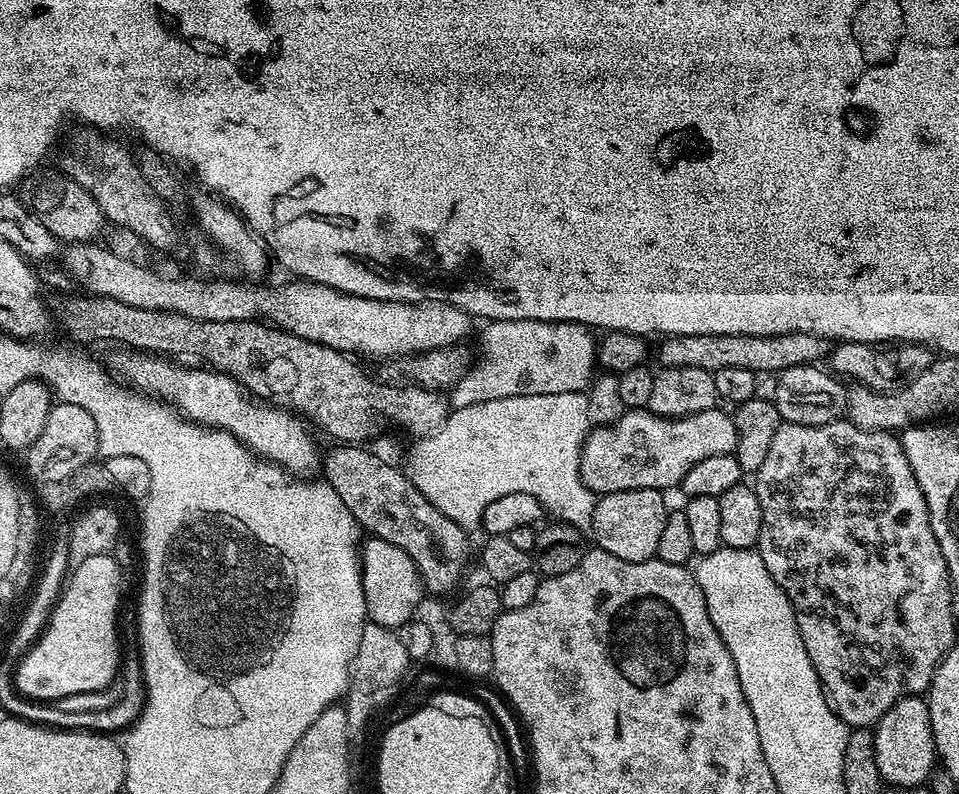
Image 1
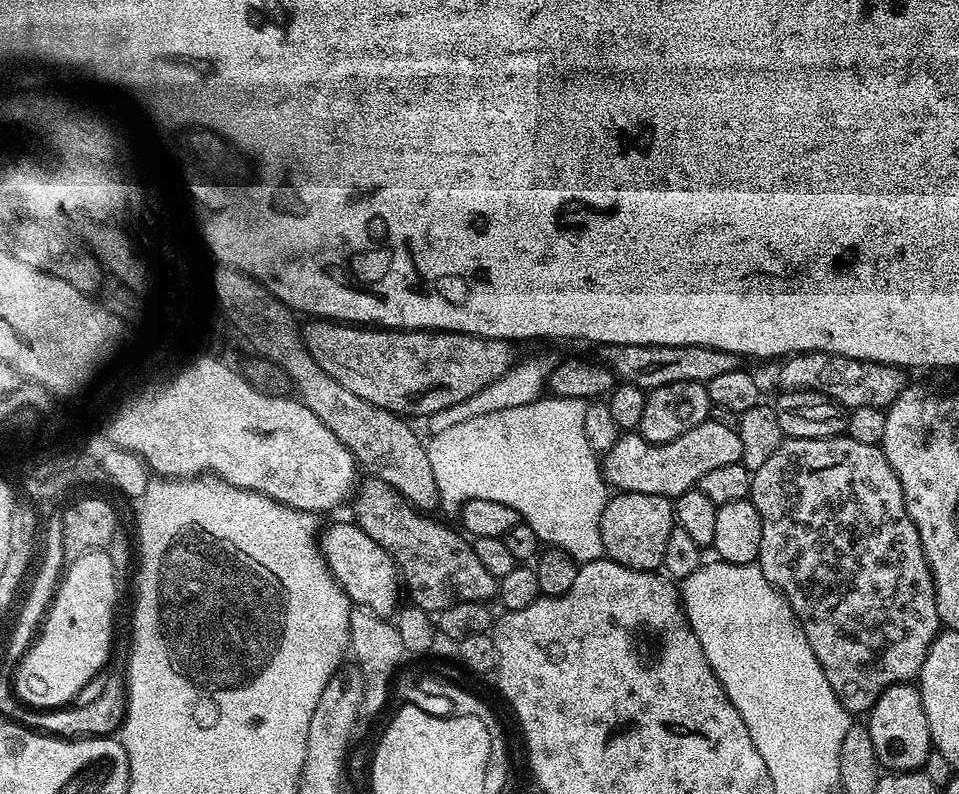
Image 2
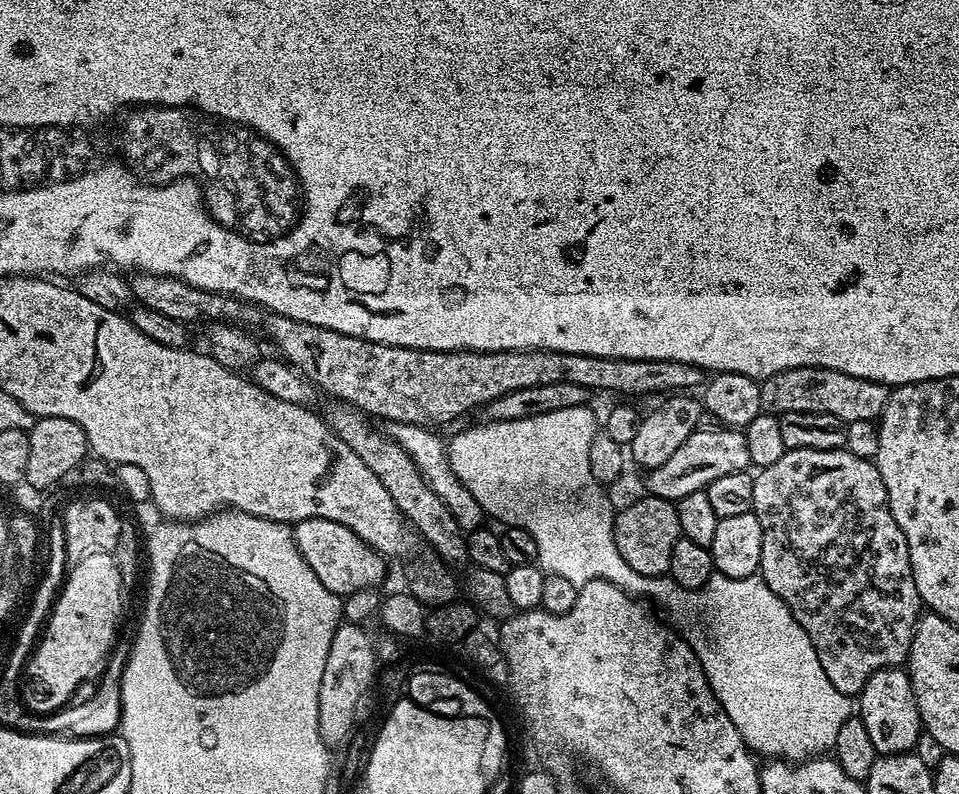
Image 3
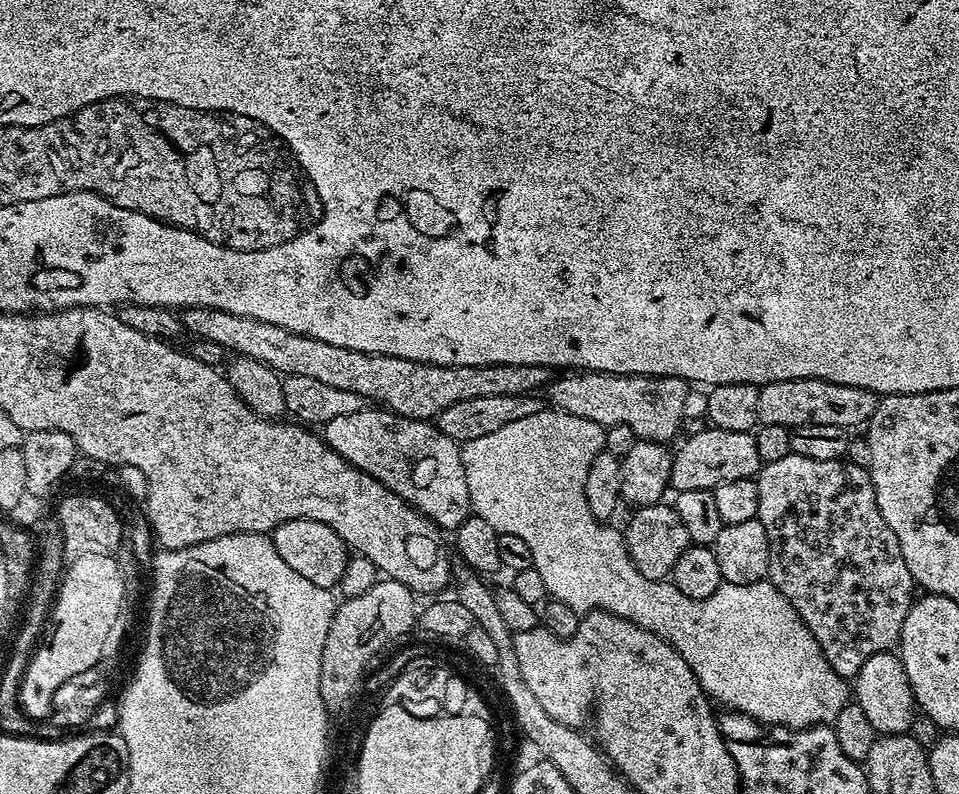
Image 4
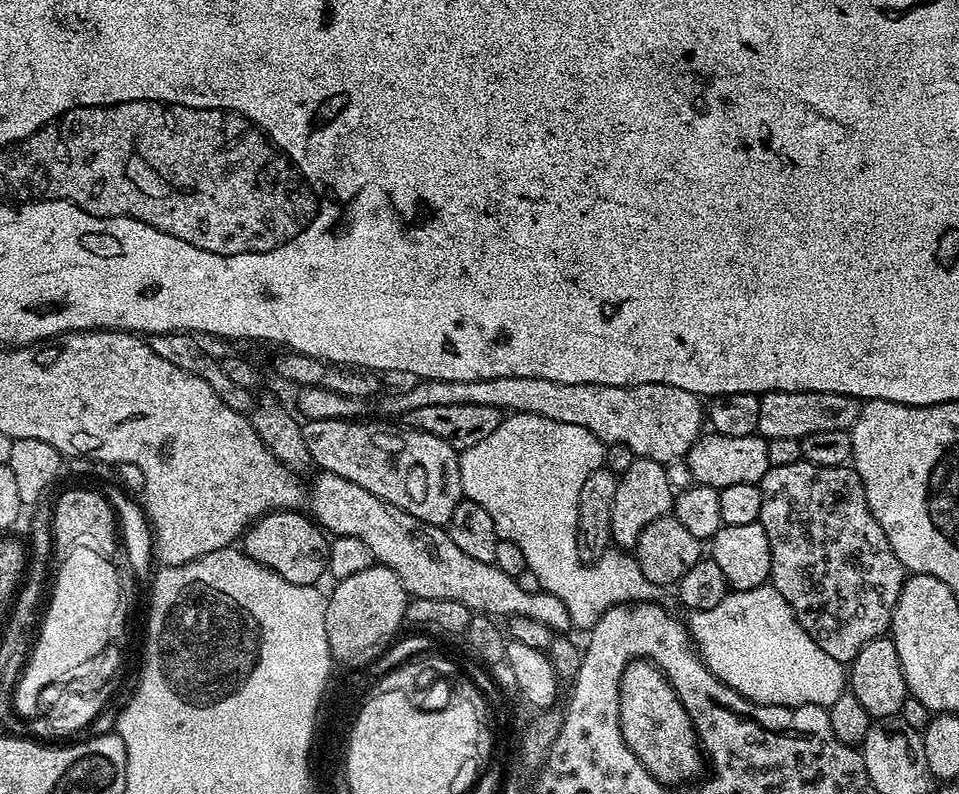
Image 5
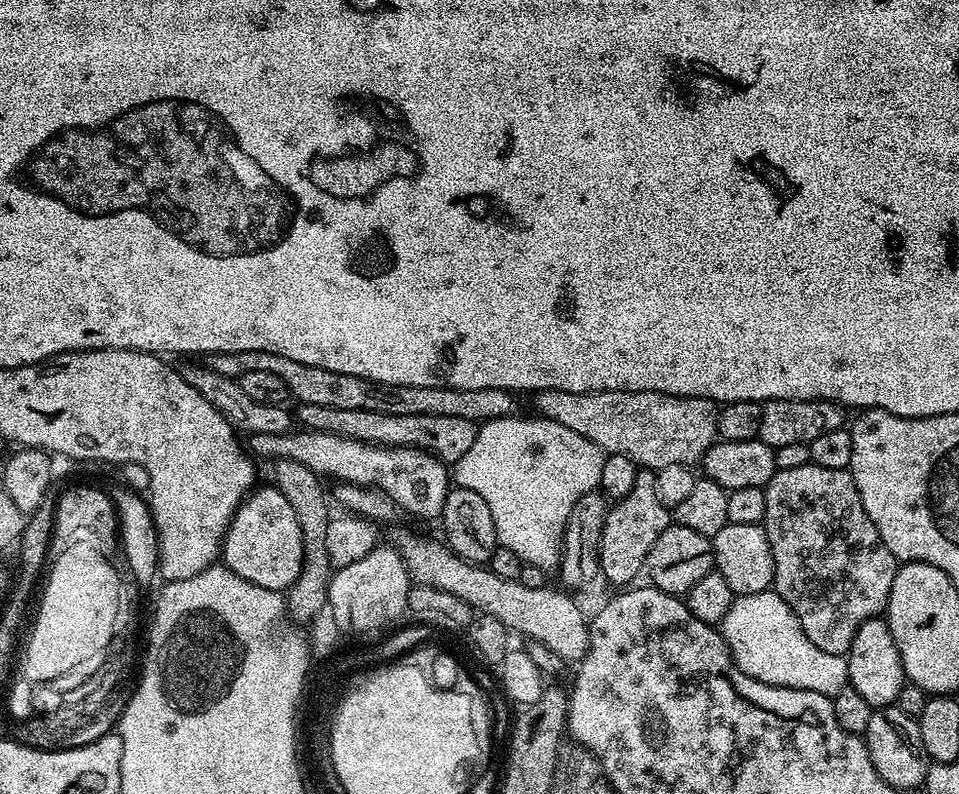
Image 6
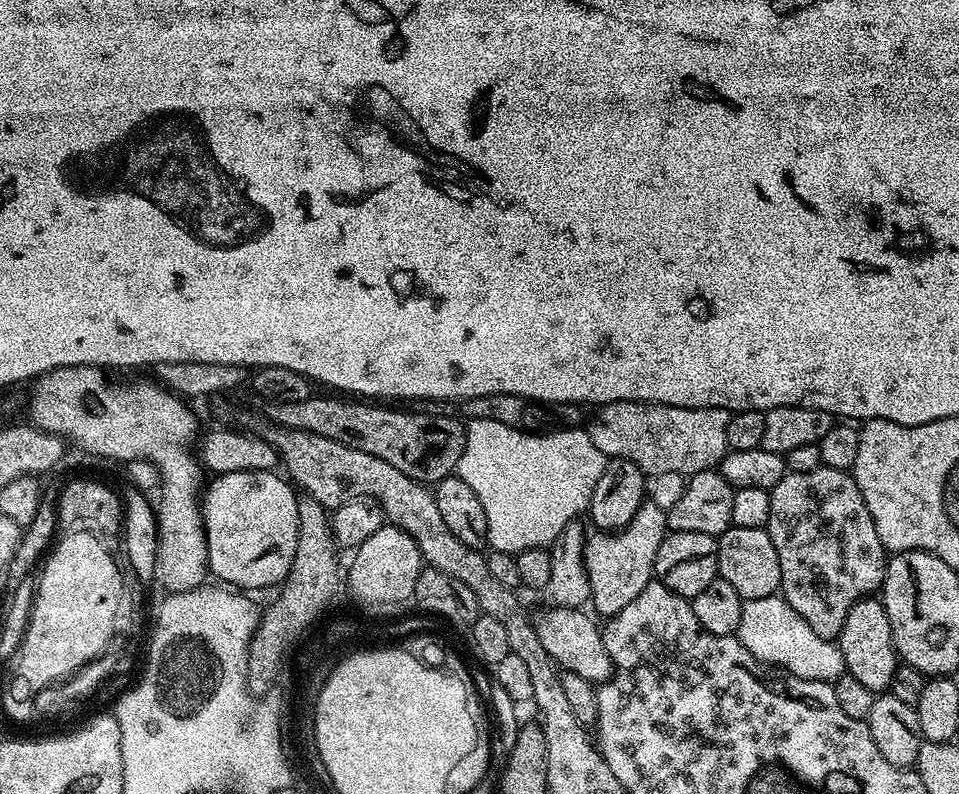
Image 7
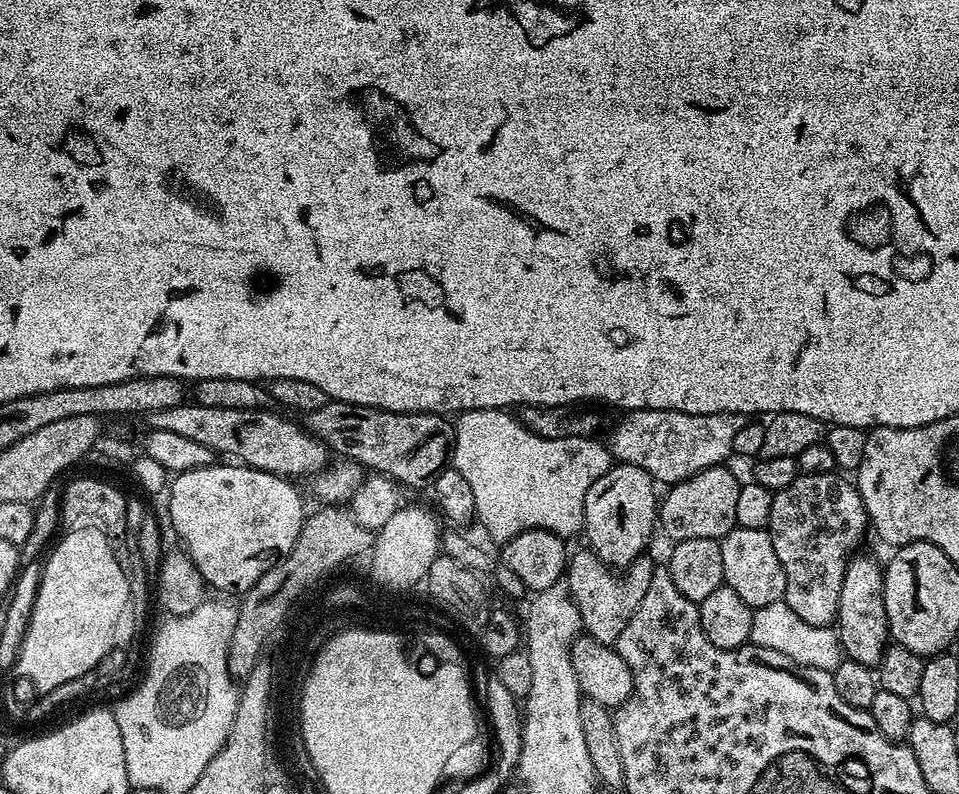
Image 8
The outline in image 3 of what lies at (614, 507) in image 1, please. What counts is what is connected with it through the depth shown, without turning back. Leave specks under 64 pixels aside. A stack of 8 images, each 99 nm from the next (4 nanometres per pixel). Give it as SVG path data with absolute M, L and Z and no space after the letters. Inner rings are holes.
M644 494L641 500L636 500L616 512L614 542L618 546L618 554L622 554L622 558L626 558L626 562L630 562L634 570L638 570L638 574L665 575L670 566L670 554L674 554L674 542L678 542L681 538L678 514L673 501Z

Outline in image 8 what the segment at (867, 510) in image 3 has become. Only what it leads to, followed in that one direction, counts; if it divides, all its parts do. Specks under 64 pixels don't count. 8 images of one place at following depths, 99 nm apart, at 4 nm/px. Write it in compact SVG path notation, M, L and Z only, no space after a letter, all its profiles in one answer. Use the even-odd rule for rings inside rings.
M836 472L809 476L800 474L794 482L790 482L790 486L773 495L770 522L766 530L772 535L778 562L782 562L782 570L786 570L786 594L783 601L790 606L790 610L794 610L794 614L798 614L798 618L802 618L802 622L827 628L835 621L842 594L842 578L850 566L851 560L848 559L859 546L864 531L867 533L869 528L866 506L860 491L847 475Z

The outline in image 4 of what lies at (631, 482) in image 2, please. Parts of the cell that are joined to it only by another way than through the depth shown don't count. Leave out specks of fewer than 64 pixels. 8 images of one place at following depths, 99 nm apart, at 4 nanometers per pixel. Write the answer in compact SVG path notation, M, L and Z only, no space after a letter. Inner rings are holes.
M704 426L701 432L694 433L680 449L675 449L670 484L676 492L711 490L721 482L753 479L761 467L756 437L752 432L735 432Z

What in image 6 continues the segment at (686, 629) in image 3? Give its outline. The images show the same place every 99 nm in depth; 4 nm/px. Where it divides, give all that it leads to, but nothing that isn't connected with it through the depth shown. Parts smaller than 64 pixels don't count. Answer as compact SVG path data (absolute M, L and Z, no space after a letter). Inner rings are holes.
M500 416L497 420L481 423L476 430L474 446L458 458L454 466L454 480L459 487L474 490L490 506L494 518L494 530L498 534L499 547L514 550L525 564L533 564L545 570L560 567L560 546L564 543L566 522L574 502L582 494L595 492L600 488L605 453L590 438L570 430L558 422L535 418L523 420L520 416ZM774 590L735 597L730 610L726 610L726 618L718 625L718 631L732 652L736 667L741 668L750 678L758 678L779 688L814 690L830 697L836 696L838 690L849 687L847 659L838 654L826 654L826 650L818 650L818 646L806 638L794 610Z

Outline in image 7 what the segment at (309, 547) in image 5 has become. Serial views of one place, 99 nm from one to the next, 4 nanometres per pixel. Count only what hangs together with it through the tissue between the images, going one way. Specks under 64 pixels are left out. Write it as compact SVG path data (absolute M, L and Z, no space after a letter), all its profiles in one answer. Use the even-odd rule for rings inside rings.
M275 471L222 473L220 475L213 475L203 489L202 511L204 514L204 534L206 536L206 546L208 547L208 567L211 575L213 577L217 576L220 579L217 581L223 582L233 589L252 590L248 588L268 588L271 584L273 586L279 585L284 577L288 575L290 566L296 557L296 547L298 546L298 492L283 475L280 475L281 477L276 475Z

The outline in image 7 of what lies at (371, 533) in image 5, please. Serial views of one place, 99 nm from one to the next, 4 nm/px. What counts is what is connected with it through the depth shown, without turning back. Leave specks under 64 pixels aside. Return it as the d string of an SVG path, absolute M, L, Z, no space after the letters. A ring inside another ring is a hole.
M553 607L551 610L552 612L548 612L545 616L536 616L534 623L536 625L536 633L538 634L538 638L542 642L542 646L546 646L546 654L550 654L550 658L552 659L553 664L559 666L565 672L573 672L577 676L588 679L592 685L599 686L604 683L605 680L608 680L612 677L613 674L613 667L612 667L612 659L610 658L610 654L606 650L606 642L604 641L604 634L599 623L595 624L594 621L591 620L590 617L587 616L587 611L578 609L578 608L558 608Z

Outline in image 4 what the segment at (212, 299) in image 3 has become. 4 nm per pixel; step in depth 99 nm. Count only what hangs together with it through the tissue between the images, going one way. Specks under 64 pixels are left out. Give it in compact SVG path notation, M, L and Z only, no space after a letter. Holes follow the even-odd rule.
M186 308L179 313L184 332L197 332L204 340L220 348L233 348L233 353L249 356L268 364L284 376L306 375L315 381L326 382L339 390L350 390L366 402L397 412L411 420L431 421L446 406L462 402L465 398L491 398L497 394L536 394L548 384L549 369L538 366L438 366L423 364L406 358L394 358L386 354L370 354L358 350L346 350L342 346L330 346L330 342L318 342L302 334L294 334L274 322L260 322L258 318L246 318L217 308Z

